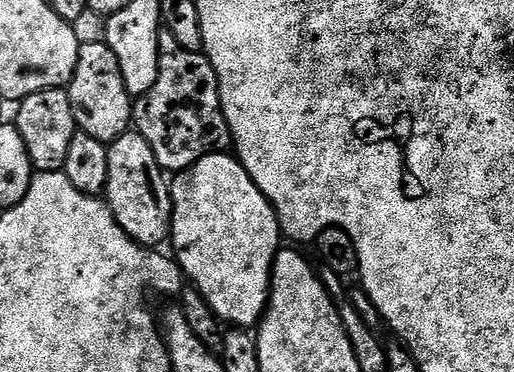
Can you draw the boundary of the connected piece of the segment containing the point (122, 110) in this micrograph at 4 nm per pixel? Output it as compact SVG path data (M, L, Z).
M96 42L81 46L73 81L68 84L67 91L71 106L75 110L78 129L91 134L91 138L99 138L108 146L130 131L133 122L133 100L123 82L119 58L115 58L108 44Z

